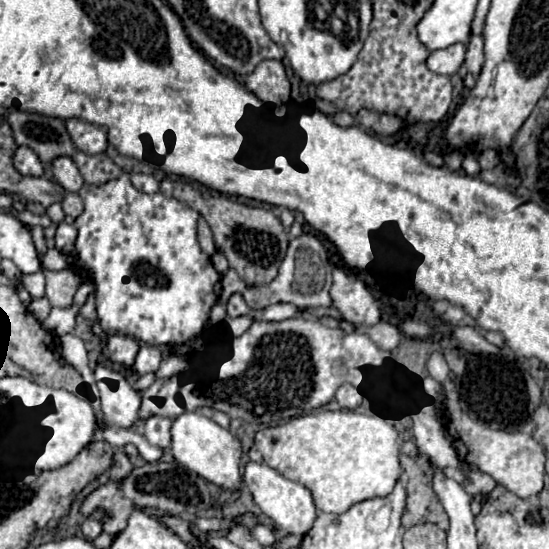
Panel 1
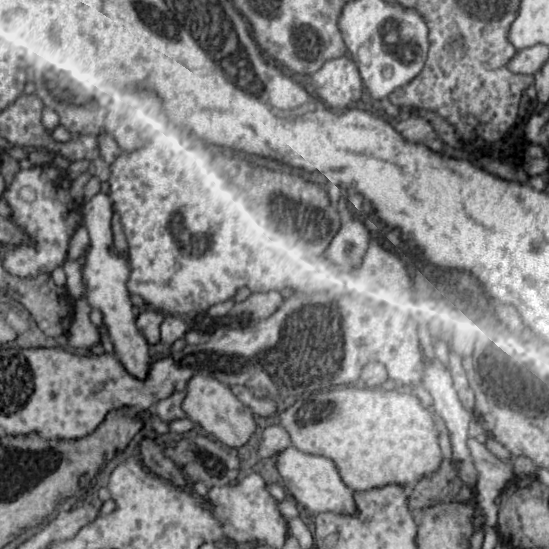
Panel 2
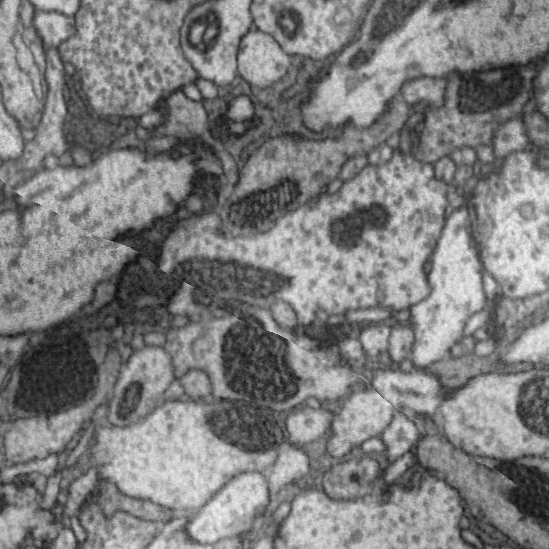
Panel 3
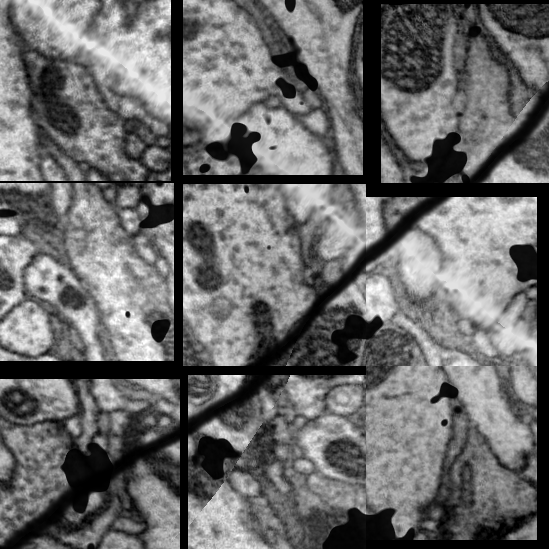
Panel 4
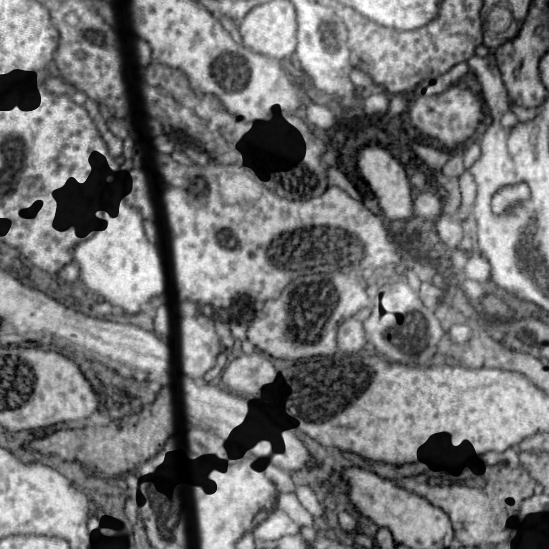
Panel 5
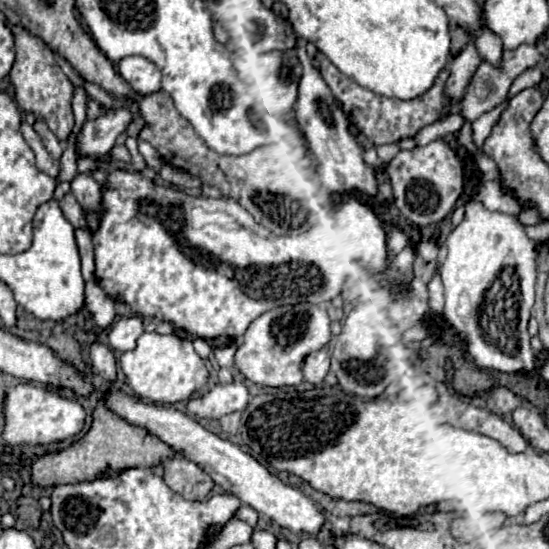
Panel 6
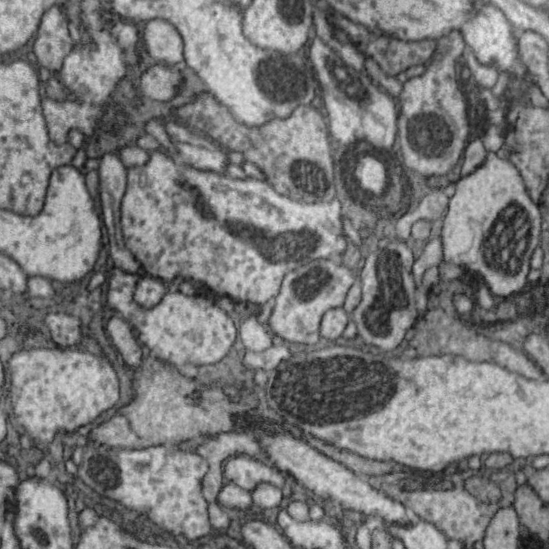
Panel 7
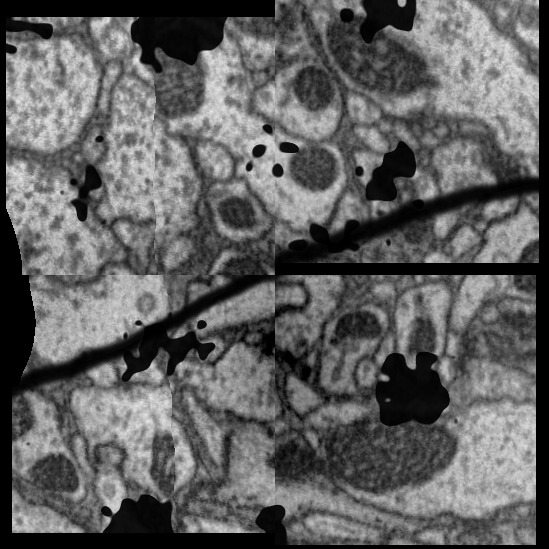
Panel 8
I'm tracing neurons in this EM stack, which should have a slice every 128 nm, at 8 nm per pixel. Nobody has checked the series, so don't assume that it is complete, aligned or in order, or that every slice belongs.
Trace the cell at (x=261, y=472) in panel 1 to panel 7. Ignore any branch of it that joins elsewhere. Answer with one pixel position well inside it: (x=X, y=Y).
(x=427, y=545)

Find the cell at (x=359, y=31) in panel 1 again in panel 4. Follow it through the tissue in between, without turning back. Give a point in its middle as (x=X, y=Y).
(x=20, y=398)

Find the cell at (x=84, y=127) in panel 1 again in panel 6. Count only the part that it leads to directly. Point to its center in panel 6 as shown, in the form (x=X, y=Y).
(x=142, y=76)

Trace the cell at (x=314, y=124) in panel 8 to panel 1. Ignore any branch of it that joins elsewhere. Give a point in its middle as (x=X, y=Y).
(x=269, y=82)

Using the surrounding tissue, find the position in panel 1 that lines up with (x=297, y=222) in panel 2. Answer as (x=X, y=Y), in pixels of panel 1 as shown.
(x=257, y=240)

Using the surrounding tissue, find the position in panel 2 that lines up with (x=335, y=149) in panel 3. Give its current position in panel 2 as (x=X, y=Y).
(x=240, y=154)

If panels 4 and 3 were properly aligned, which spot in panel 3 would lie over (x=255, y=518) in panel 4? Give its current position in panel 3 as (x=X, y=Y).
(x=75, y=294)

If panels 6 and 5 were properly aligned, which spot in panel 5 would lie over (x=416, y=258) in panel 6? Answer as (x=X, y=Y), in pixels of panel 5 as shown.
(x=439, y=195)

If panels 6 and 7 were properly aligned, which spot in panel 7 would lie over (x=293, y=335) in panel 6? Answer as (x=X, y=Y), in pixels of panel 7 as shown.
(x=312, y=298)

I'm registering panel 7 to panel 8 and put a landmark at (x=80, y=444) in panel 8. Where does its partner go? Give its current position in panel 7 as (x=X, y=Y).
(x=8, y=399)

